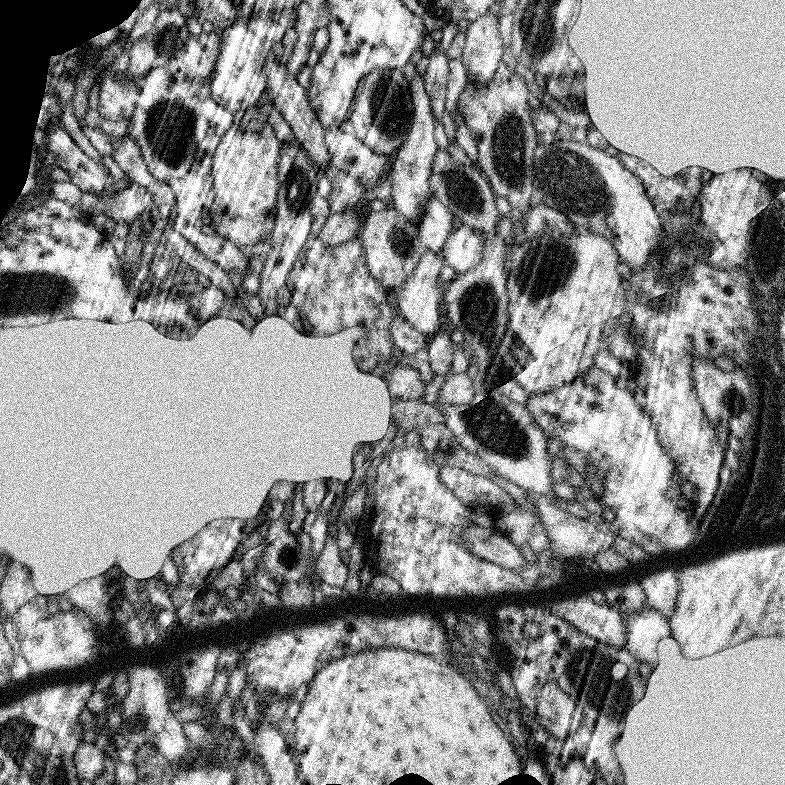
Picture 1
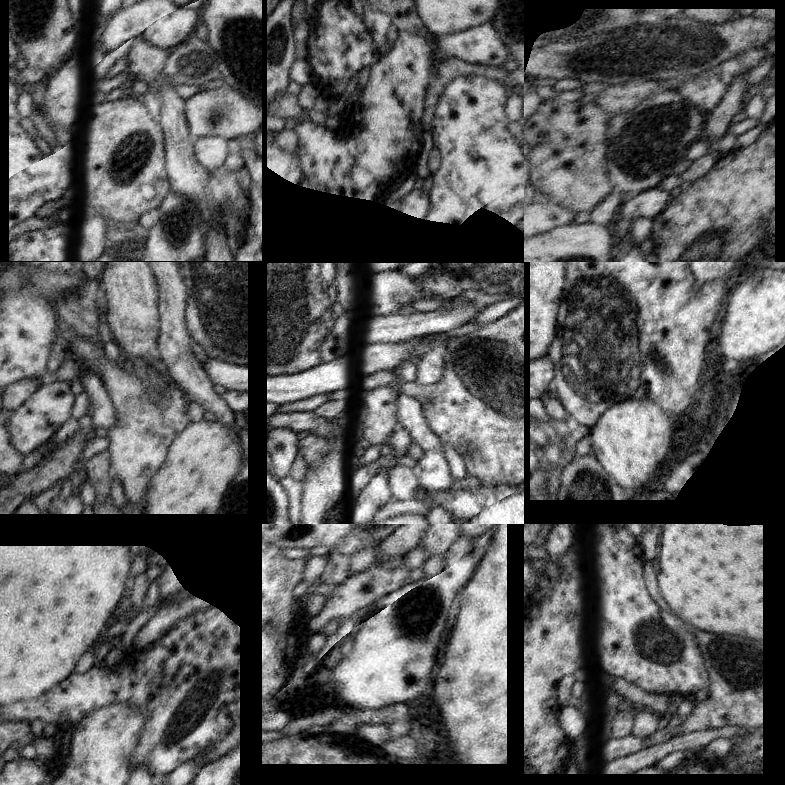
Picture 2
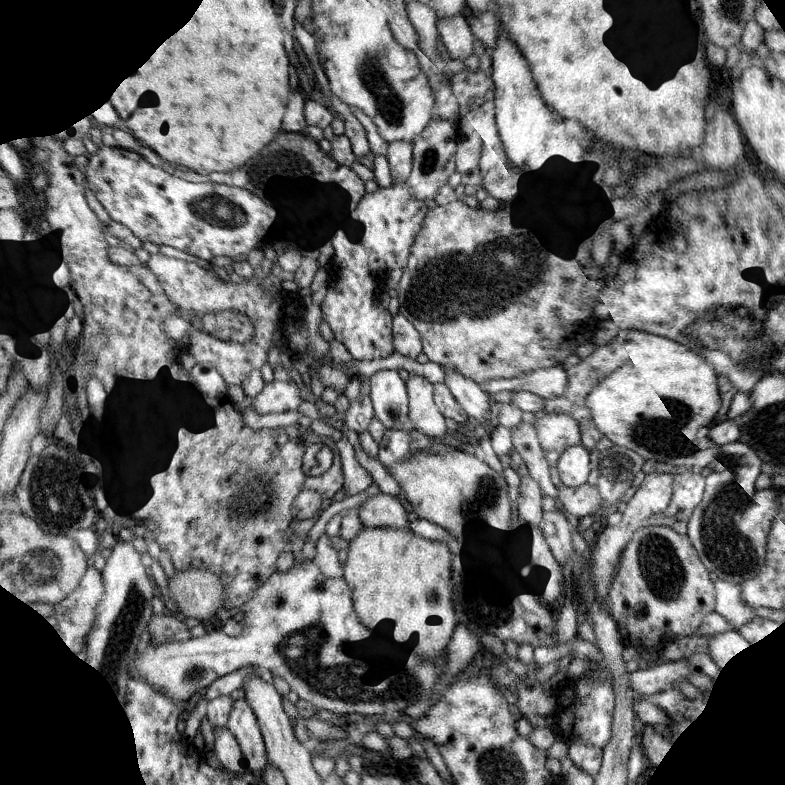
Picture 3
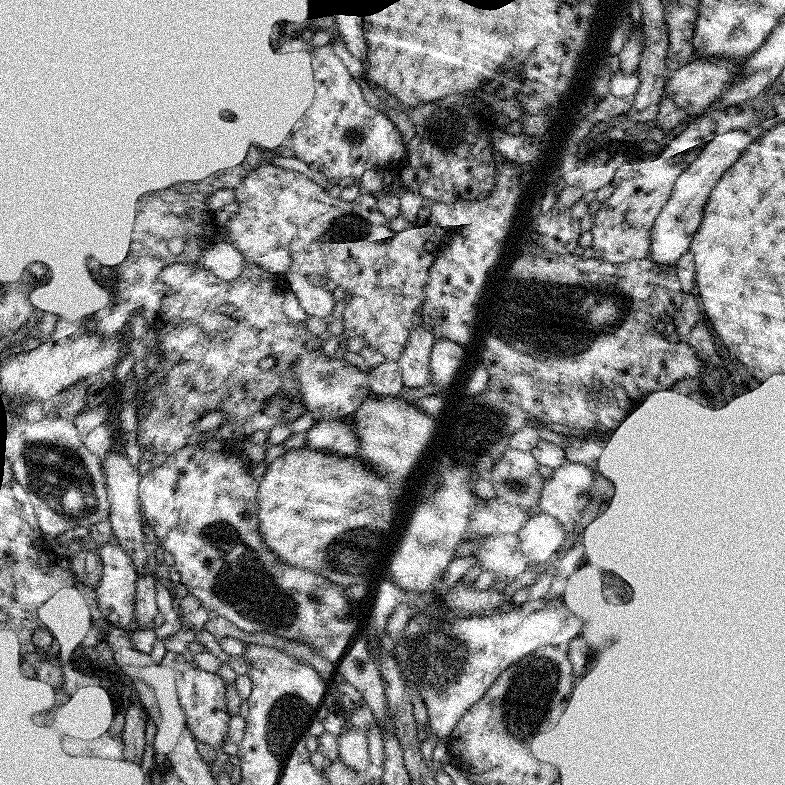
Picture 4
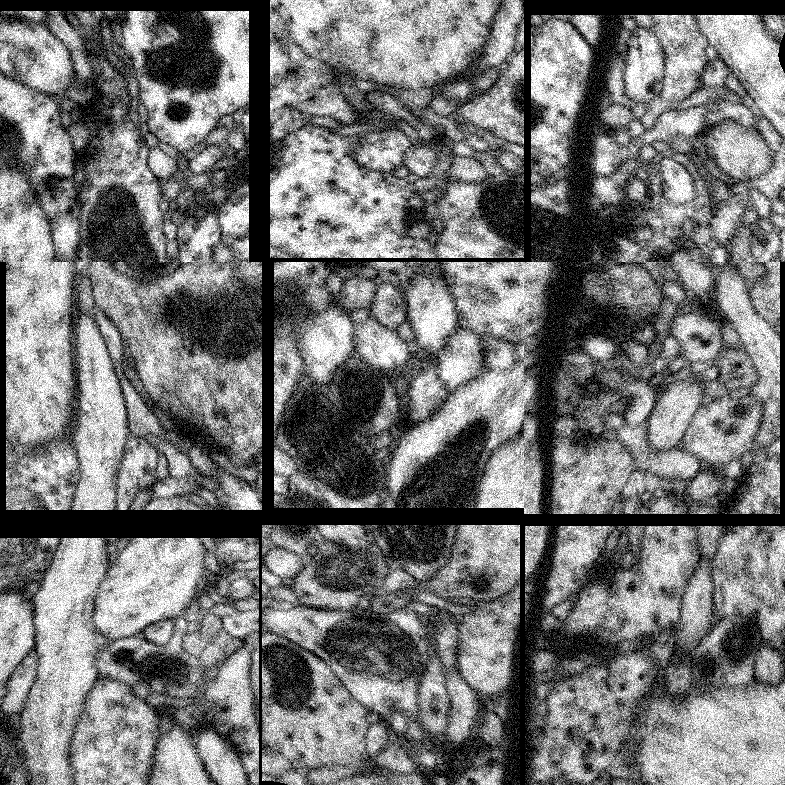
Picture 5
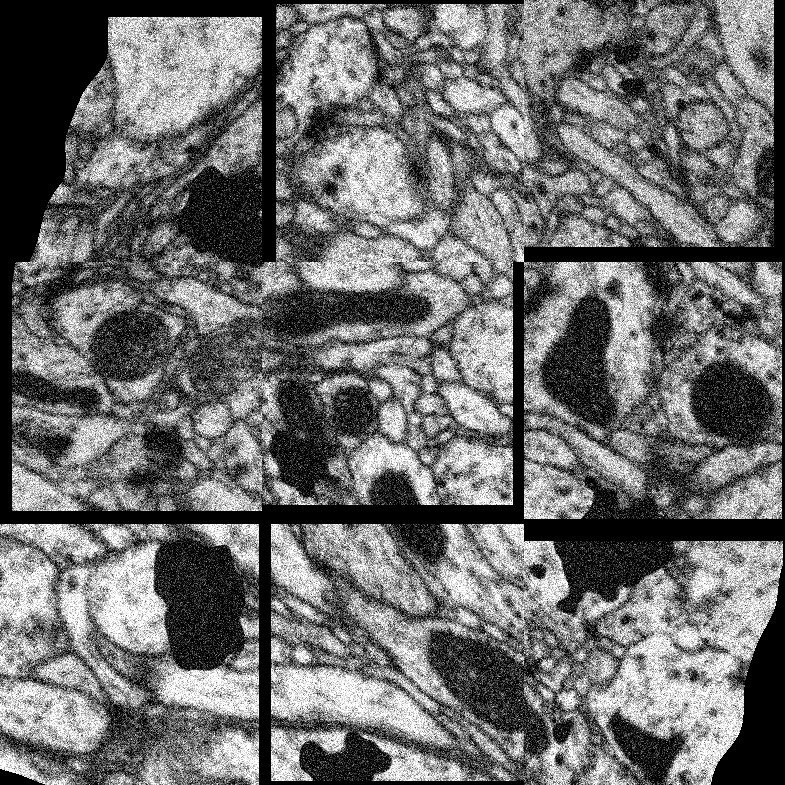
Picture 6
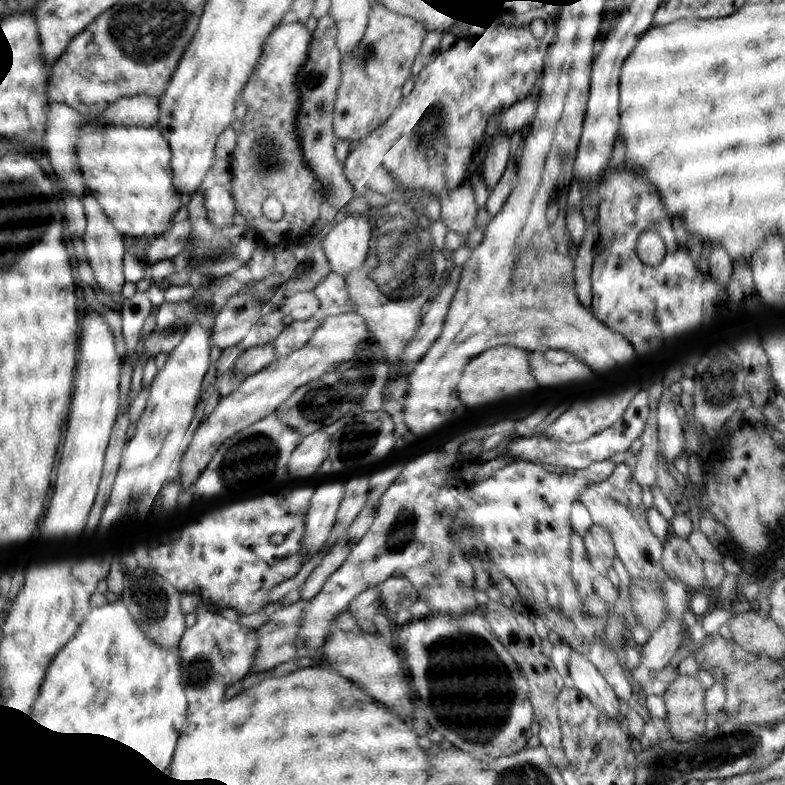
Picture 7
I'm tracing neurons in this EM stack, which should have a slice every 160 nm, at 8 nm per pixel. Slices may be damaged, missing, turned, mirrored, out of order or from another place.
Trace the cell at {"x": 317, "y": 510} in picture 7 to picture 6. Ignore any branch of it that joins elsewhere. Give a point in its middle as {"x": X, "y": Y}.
{"x": 473, "y": 413}

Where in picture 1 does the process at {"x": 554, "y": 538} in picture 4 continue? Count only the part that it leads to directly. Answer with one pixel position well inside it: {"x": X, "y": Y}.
{"x": 465, "y": 250}

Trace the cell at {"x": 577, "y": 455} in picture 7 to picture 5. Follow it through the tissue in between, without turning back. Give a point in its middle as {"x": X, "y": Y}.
{"x": 699, "y": 343}

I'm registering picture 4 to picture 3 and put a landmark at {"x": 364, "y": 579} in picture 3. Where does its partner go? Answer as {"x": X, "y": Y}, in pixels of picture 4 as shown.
{"x": 267, "y": 506}

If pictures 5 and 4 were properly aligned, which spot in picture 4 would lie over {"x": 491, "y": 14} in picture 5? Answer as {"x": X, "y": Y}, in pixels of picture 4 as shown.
{"x": 370, "y": 30}

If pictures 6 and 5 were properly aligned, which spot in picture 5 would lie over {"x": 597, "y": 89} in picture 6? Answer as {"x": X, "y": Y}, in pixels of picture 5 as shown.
{"x": 753, "y": 259}

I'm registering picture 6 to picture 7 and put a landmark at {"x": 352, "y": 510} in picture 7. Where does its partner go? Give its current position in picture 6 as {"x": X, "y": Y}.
{"x": 534, "y": 434}

